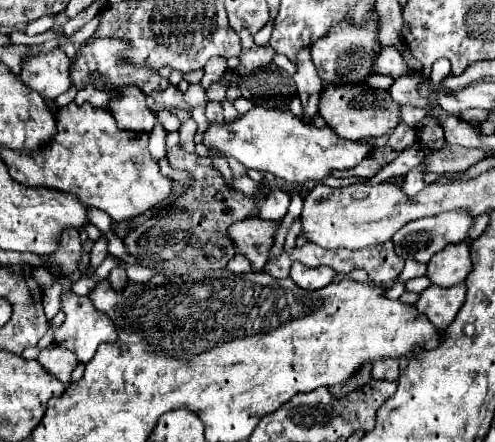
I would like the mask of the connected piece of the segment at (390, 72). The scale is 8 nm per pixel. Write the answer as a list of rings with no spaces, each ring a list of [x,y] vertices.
[[[390,46],[382,48],[380,58],[376,62],[378,62],[374,66],[376,68],[376,74],[386,74],[386,76],[392,76],[392,78],[400,78],[400,76],[414,74],[414,70],[408,68],[408,64],[404,62],[402,54],[396,48],[390,48]]]

